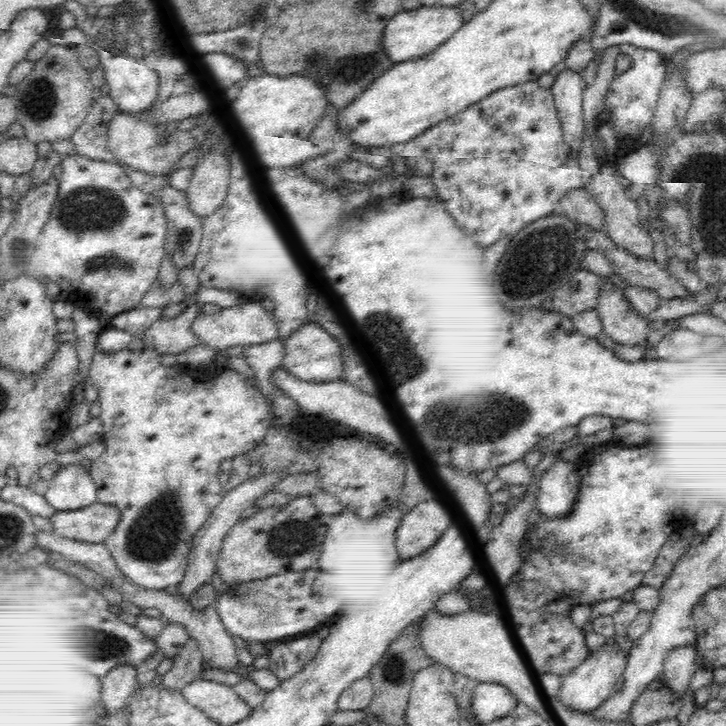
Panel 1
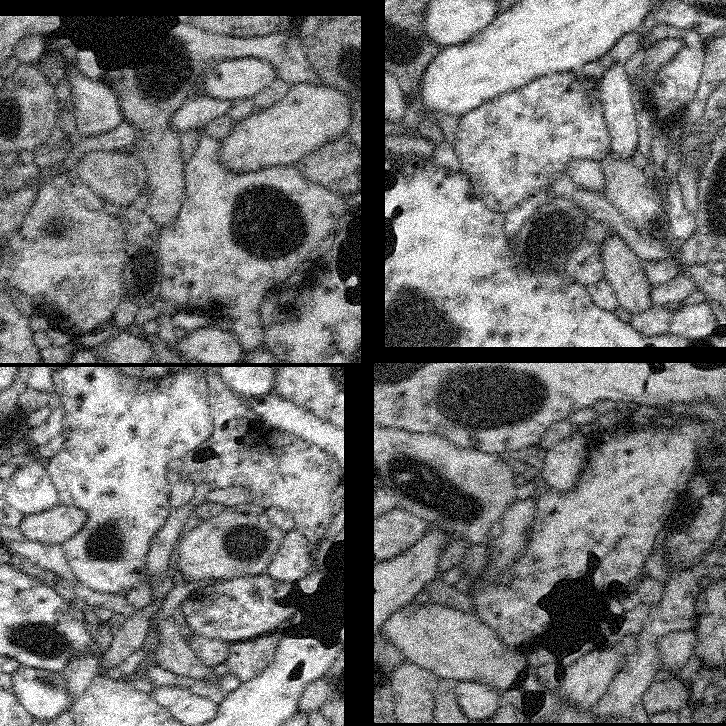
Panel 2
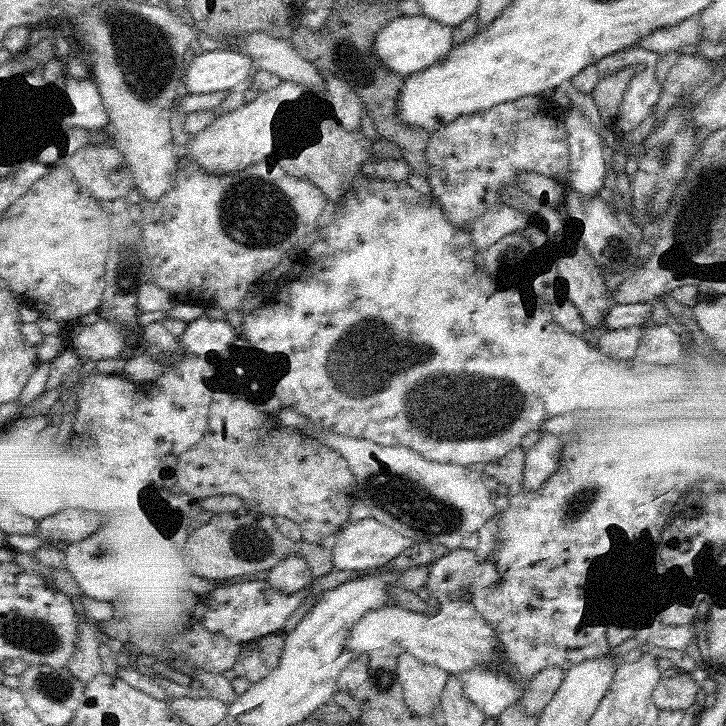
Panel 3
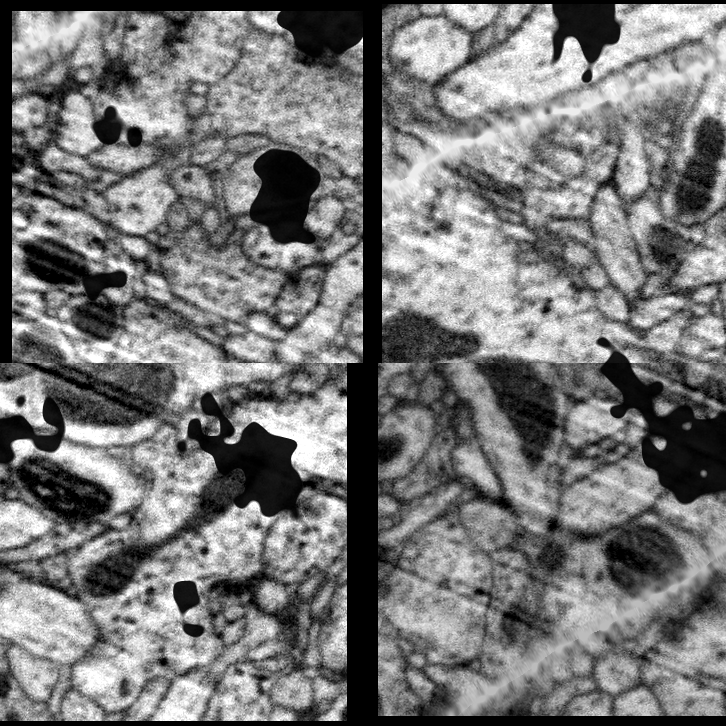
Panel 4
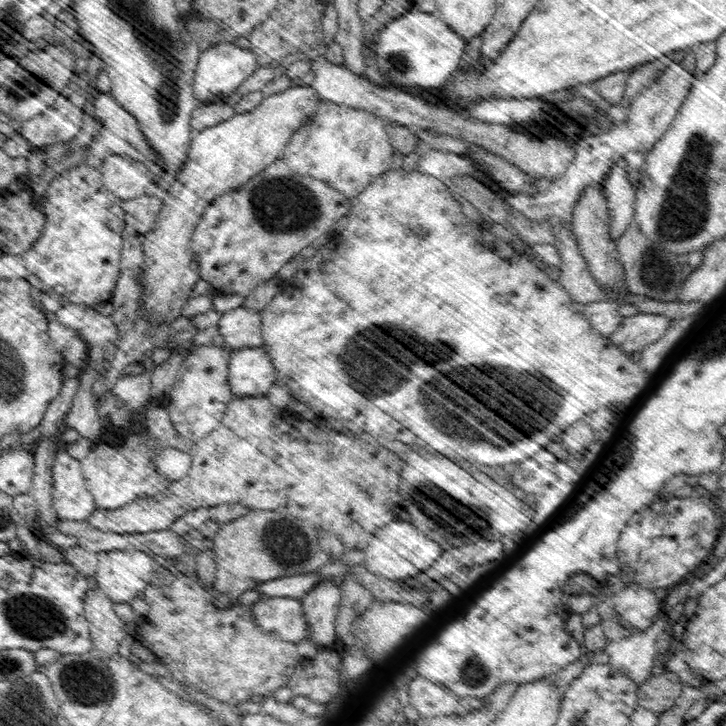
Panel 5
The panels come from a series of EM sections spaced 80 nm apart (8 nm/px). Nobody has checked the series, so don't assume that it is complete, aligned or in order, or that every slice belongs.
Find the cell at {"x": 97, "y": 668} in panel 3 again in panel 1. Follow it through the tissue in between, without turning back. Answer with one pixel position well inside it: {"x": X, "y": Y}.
{"x": 117, "y": 687}

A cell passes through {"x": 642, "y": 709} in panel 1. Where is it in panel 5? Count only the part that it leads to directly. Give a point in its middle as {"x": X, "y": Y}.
{"x": 658, "y": 694}

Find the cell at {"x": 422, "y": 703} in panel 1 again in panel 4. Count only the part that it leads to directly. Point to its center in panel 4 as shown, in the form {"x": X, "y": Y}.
{"x": 39, "y": 679}

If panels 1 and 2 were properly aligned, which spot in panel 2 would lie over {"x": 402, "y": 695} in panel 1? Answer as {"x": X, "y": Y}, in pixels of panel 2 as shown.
{"x": 384, "y": 694}

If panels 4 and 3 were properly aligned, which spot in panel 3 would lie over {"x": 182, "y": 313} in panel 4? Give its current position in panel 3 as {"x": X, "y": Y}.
{"x": 145, "y": 677}

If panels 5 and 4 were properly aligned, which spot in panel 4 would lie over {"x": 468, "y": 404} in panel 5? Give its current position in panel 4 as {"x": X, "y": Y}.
{"x": 90, "y": 387}

